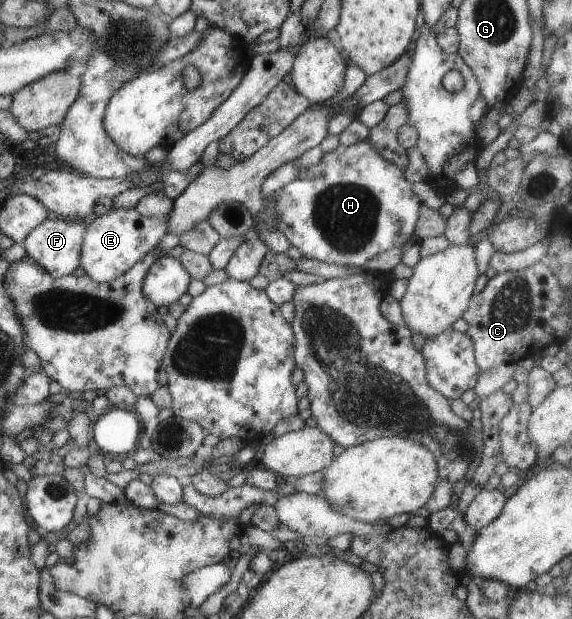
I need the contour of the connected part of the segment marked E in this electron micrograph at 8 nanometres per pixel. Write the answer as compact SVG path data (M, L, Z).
M112 208L109 212L91 216L86 220L79 266L95 282L109 282L129 270L141 257L156 248L166 233L165 217L141 216L134 209Z

